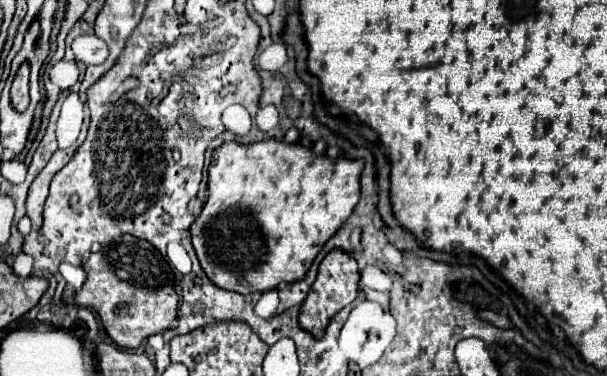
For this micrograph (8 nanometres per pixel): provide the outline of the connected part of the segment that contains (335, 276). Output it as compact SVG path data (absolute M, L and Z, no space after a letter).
M333 250L329 252L321 266L319 266L319 274L315 284L311 286L311 292L307 294L305 302L301 304L301 312L299 312L299 326L303 330L307 330L309 334L313 334L315 338L321 338L329 320L347 304L351 304L357 298L359 292L359 270L357 270L357 262L355 258L351 258L347 252L343 250Z

